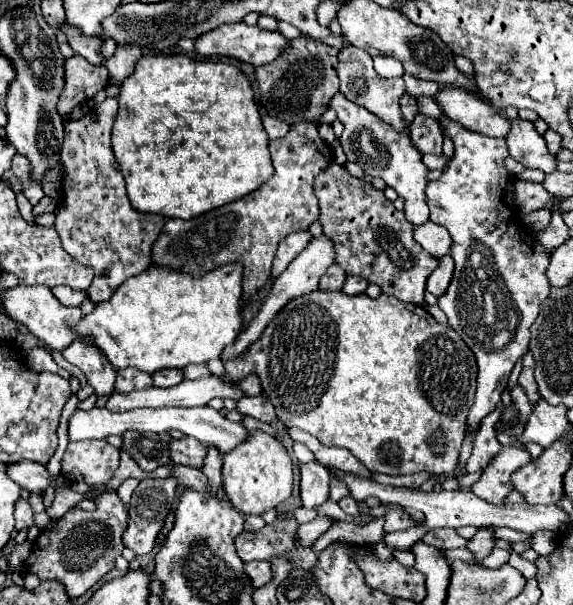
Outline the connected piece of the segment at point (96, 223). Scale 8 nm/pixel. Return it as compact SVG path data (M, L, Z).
M107 97L85 117L67 121L61 149L61 163L67 169L67 181L63 187L63 205L55 213L55 229L63 241L63 249L75 261L95 271L95 279L87 293L93 303L111 299L121 283L143 273L151 265L151 247L165 225L165 217L161 215L137 213L125 193L125 181L111 151L111 129L117 109L117 97Z

